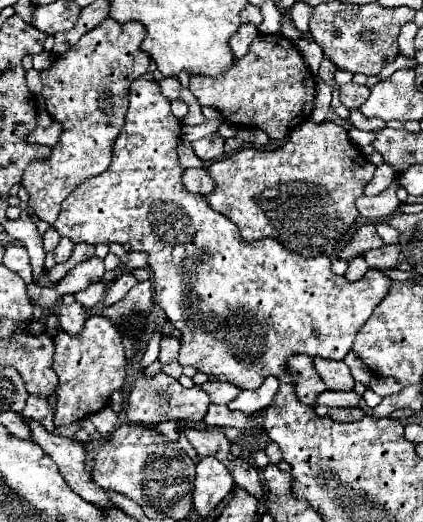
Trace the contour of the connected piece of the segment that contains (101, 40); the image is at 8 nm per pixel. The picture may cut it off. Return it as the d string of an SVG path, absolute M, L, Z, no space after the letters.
M113 18L89 30L65 54L57 56L49 70L41 72L43 98L53 120L63 124L63 134L47 160L29 164L21 186L29 192L29 208L45 222L53 224L61 202L83 180L101 174L111 162L111 144L121 132L127 114L127 90L133 80L149 70L151 58L141 52L145 26L139 22L119 24Z

